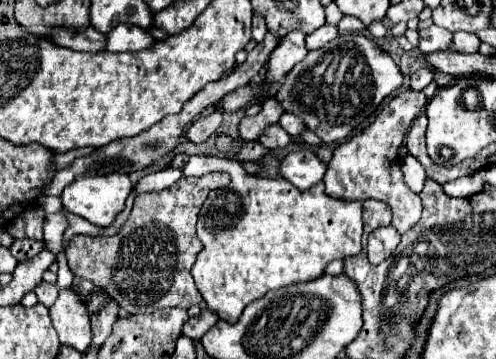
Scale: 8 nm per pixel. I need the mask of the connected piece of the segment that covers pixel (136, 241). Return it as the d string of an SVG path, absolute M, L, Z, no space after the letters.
M218 171L202 177L180 177L164 191L138 195L128 221L116 235L72 237L66 249L70 271L106 291L126 313L152 313L164 307L188 309L200 303L202 295L190 275L190 267L202 249L196 237L196 217L206 195L228 183L230 175Z

